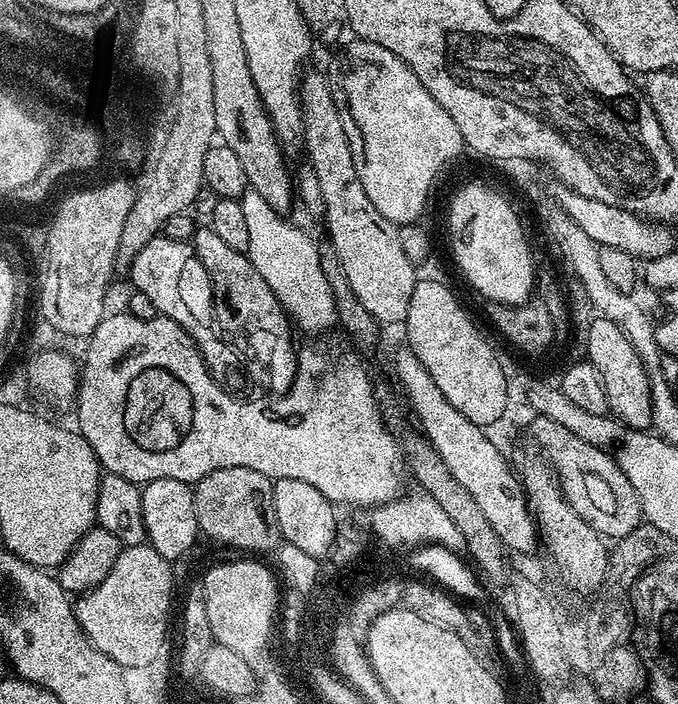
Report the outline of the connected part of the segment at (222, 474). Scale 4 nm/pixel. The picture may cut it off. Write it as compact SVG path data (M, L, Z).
M226 466L197 480L193 489L194 514L201 533L220 544L241 548L244 554L276 550L282 543L278 518L274 514L273 481L246 466Z

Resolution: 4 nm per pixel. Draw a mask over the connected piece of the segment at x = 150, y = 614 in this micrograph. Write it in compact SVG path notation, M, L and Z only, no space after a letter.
M145 542L124 548L118 562L114 562L114 570L106 574L97 588L83 593L74 604L78 622L92 647L121 665L144 664L144 660L152 660L152 656L156 656L156 648L160 648L160 636L170 636L168 611L172 608L172 584L173 565L162 558L162 554L158 554L158 550L154 550L151 544Z

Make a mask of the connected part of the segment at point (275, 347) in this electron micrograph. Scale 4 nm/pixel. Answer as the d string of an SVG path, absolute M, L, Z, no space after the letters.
M211 226L197 227L190 247L195 263L204 267L204 272L212 283L212 304L216 307L216 320L222 327L228 328L227 339L242 357L247 379L251 383L253 380L258 387L265 388L265 393L268 394L287 392L296 377L298 348L292 345L294 328L290 317L278 302L274 290L270 290L266 278L254 270L245 253L230 250L225 240L214 234Z

